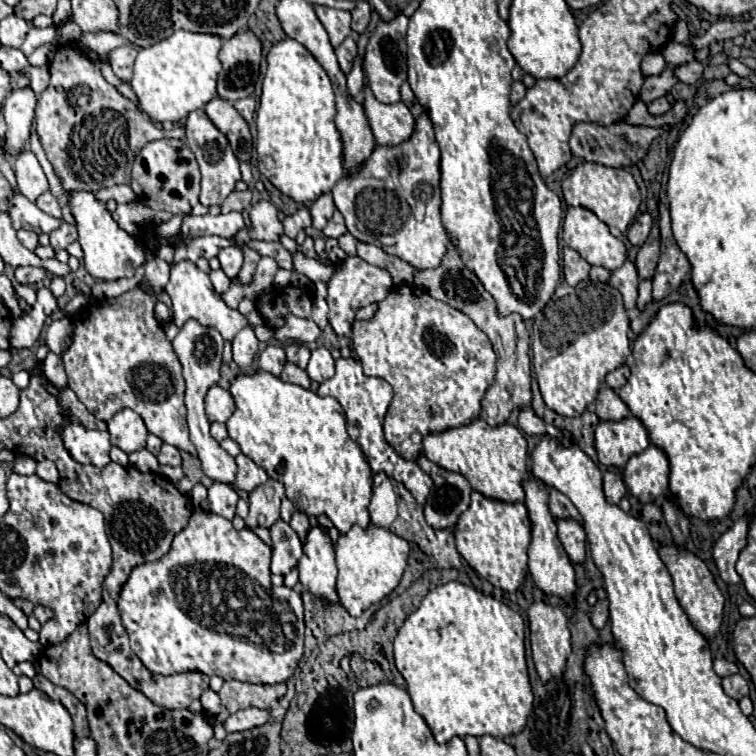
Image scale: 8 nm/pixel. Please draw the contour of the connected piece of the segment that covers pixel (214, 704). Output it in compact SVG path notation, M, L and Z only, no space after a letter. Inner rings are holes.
M205 690L201 696L201 704L207 716L217 716L221 712L221 700L213 690Z

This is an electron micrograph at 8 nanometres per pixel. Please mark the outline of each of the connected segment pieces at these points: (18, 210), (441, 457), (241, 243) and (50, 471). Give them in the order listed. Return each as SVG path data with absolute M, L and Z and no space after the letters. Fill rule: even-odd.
M13 194L9 216L11 216L15 230L25 228L25 230L33 230L37 234L41 234L41 232L49 234L49 232L53 232L55 228L61 226L59 218L47 216L35 204L31 204L23 194Z
M477 418L469 426L451 428L441 434L427 434L423 440L423 452L437 466L463 474L471 488L485 498L509 504L525 500L523 482L531 476L527 470L527 440L511 424L491 428L485 420Z
M259 200L257 204L253 204L249 218L251 218L251 226L239 230L231 240L239 246L239 248L249 248L247 242L249 240L265 240L265 242L279 242L279 236L283 234L283 224L277 218L279 210L267 202L267 200Z
M43 460L37 464L37 472L35 472L41 480L47 480L51 484L57 484L59 482L59 472L55 468L55 464L51 460Z

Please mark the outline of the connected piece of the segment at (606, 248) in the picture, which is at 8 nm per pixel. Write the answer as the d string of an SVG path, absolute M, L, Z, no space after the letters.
M569 208L563 220L563 240L577 250L591 266L617 270L623 266L627 249L623 240L609 232L609 228L585 208Z

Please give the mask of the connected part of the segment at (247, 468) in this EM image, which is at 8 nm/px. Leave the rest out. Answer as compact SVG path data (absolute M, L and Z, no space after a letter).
M243 452L235 458L235 462L237 462L237 476L235 476L235 486L237 488L241 488L241 490L245 490L245 492L251 492L251 490L255 490L257 486L261 486L261 484L265 484L267 482L267 472L261 468L261 466L257 466L249 456L245 456Z

